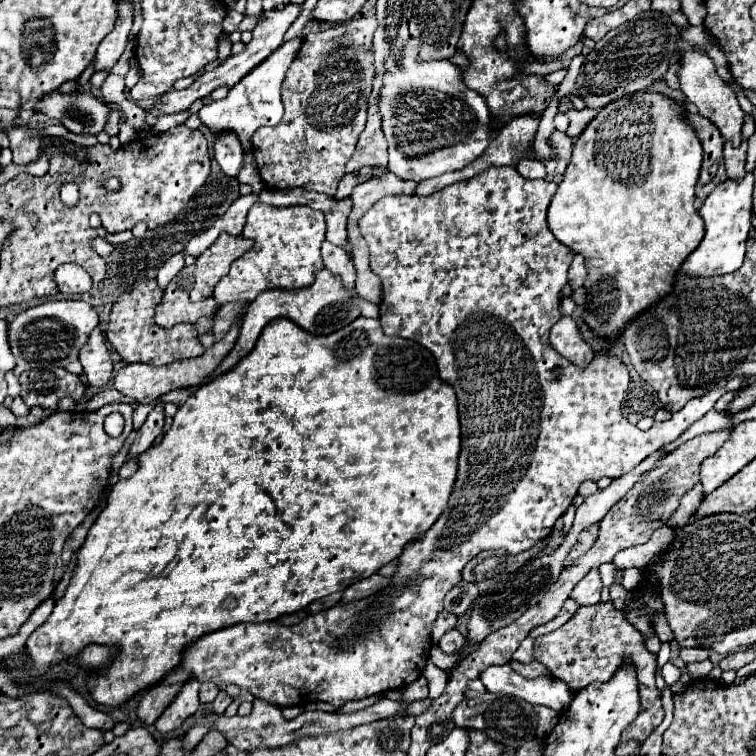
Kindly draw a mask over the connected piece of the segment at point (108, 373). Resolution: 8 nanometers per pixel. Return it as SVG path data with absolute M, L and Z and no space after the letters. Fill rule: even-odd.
M100 329L92 331L92 335L88 337L88 343L80 349L78 361L82 363L84 373L88 375L88 381L92 387L102 389L104 385L108 385L112 377L112 359L106 347L104 333Z

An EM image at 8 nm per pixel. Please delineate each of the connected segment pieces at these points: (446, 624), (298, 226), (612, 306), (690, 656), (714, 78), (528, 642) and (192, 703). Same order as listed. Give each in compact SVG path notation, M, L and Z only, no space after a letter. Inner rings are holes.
M444 609L444 611L438 615L438 619L434 621L434 627L432 627L432 639L438 641L446 631L450 631L450 629L454 629L454 627L456 627L456 615Z
M256 203L246 217L244 233L254 241L254 247L236 259L226 277L222 277L214 289L214 299L222 307L230 301L252 303L258 293L268 289L302 289L314 283L316 269L324 267L320 247L326 235L324 213L304 205L296 207L272 207Z
M638 91L636 95L628 95L624 99L618 99L616 103L610 103L608 107L604 107L598 113L596 119L590 121L586 131L576 139L570 165L566 167L566 173L564 173L564 181L558 185L558 191L548 207L548 225L560 243L570 247L574 253L584 255L584 259L586 259L586 269L588 269L588 277L584 281L586 307L584 307L582 317L596 337L600 337L600 339L620 337L622 331L628 327L628 323L632 323L642 311L650 309L656 301L660 301L674 289L680 263L684 263L684 259L696 249L696 245L700 245L700 239L704 239L704 221L700 219L698 211L692 205L700 165L702 165L702 151L700 151L700 141L696 139L696 133L692 131L692 127L688 127L688 123L684 123L684 115L680 115L680 111L676 111L676 107L672 107L672 99L668 99L660 93Z
M680 649L680 659L684 663L704 661L704 659L708 659L708 649Z
M680 39L678 41L678 51L680 51L678 79L682 83L682 87L680 87L682 93L688 97L688 101L692 105L696 105L696 109L698 109L700 115L704 115L706 119L710 119L718 127L718 131L722 133L722 137L726 141L732 141L732 143L740 145L740 141L742 141L740 129L742 129L742 121L744 121L744 111L738 105L736 93L718 77L714 61L702 49L698 49L696 43Z
M526 637L526 639L520 643L520 647L516 649L516 653L512 655L512 661L518 661L518 663L532 663L532 661L534 661L532 643L534 643L534 639L532 639L532 637Z
M188 681L182 691L180 691L180 697L176 697L172 701L172 705L160 715L160 719L154 723L156 729L160 733L170 733L174 729L178 729L190 715L194 715L200 707L200 701L198 701L198 687L200 683L198 681Z

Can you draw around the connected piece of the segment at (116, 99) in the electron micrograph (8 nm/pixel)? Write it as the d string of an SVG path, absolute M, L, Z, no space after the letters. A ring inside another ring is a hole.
M110 73L102 85L102 99L106 103L122 103L124 101L124 77Z

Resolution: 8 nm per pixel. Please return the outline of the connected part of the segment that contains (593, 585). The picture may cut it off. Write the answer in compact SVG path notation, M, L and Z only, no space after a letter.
M592 569L572 591L572 599L580 605L594 605L600 603L600 591L602 591L602 579L600 571Z

